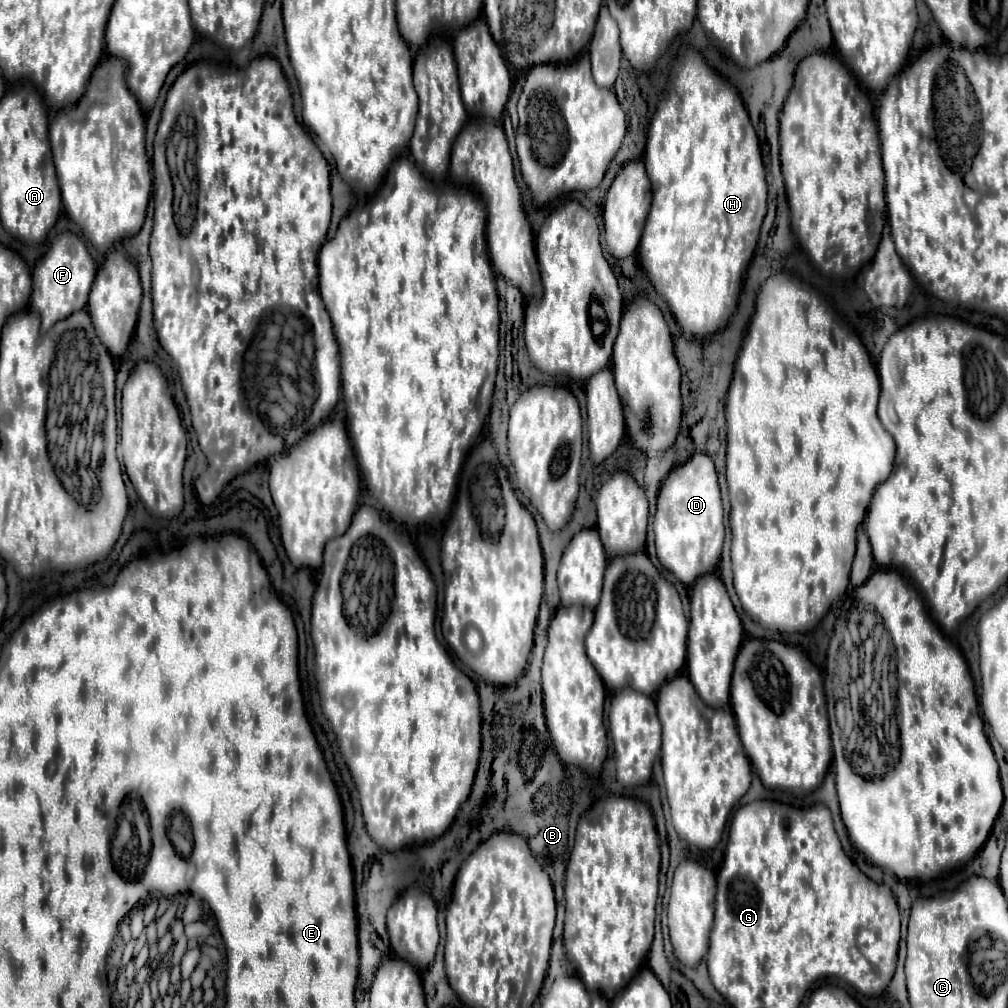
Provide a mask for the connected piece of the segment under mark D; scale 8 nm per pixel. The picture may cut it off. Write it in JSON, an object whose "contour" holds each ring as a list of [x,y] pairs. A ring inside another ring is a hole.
{"contour":[[[697,454],[665,478],[657,500],[653,528],[659,562],[685,586],[693,586],[697,578],[713,574],[717,570],[725,540],[725,528],[717,474],[709,456]]]}

